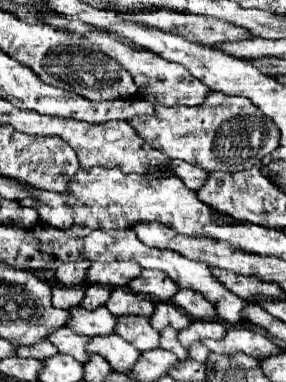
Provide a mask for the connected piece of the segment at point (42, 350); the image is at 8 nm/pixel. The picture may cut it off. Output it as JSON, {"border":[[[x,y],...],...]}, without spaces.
{"border":[[[44,341],[44,343],[38,343],[36,347],[16,347],[16,355],[18,357],[34,357],[34,359],[48,359],[52,355],[56,355],[56,347],[52,347],[52,343]]]}

